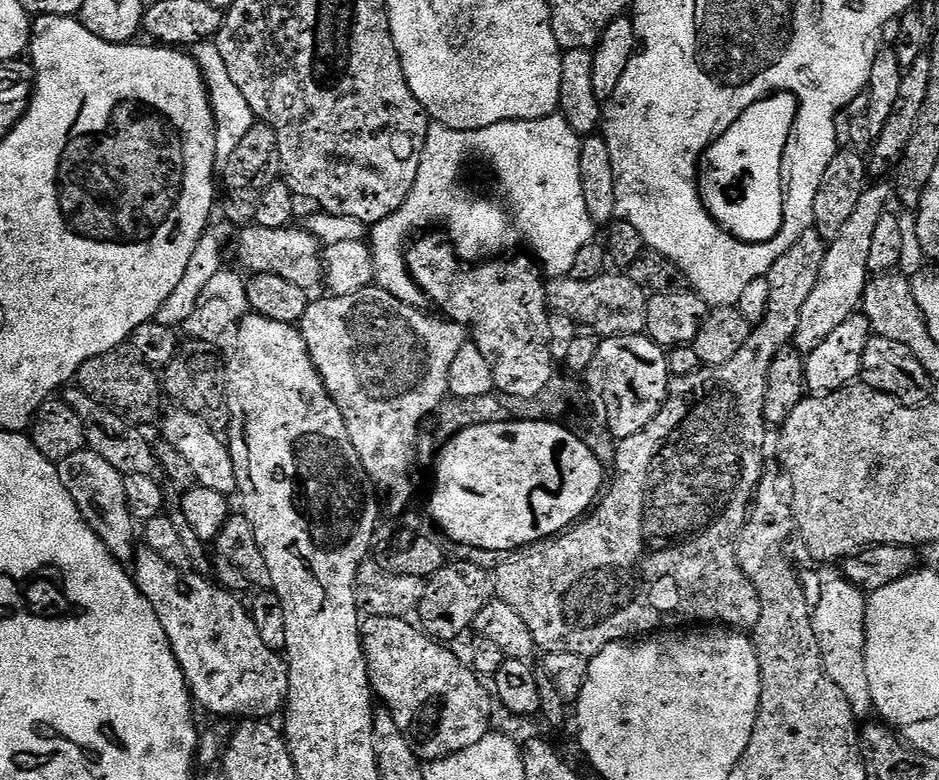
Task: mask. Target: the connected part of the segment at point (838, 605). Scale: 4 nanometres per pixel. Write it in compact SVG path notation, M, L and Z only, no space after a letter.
M843 575L828 576L820 584L820 597L814 600L812 608L812 629L818 638L820 657L824 663L824 673L846 694L853 713L857 717L873 711L870 681L866 678L864 661L864 606L866 596L855 584Z

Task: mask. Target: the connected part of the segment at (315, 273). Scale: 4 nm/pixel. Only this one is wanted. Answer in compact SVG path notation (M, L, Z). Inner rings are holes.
M244 226L235 233L236 260L241 269L249 268L249 273L278 274L278 278L286 278L286 282L294 282L294 286L302 286L312 290L316 283L326 276L322 244L319 244L304 228L289 226L286 228L262 228Z

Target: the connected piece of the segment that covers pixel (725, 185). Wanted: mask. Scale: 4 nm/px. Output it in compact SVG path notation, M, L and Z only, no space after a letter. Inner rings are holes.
M788 97L764 99L750 106L740 115L738 122L718 138L700 157L700 171L702 172L702 184L700 186L703 201L707 203L707 208L714 210L716 216L722 217L727 224L732 224L737 228L738 234L747 234L748 243L753 244L755 240L770 238L775 241L778 223L778 210L780 203L777 197L777 155L778 148L783 144L785 124L791 123L793 113L793 103ZM716 192L728 192L728 200L732 205L726 207L718 206Z

